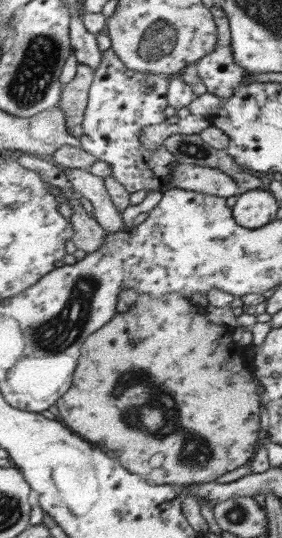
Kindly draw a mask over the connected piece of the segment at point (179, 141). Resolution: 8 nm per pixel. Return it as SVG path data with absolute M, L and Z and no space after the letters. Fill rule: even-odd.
M175 133L163 139L163 147L170 150L180 164L192 164L200 167L207 166L212 169L219 169L226 173L242 191L258 189L261 181L256 173L243 169L239 166L224 149L214 149L206 145L199 134Z

